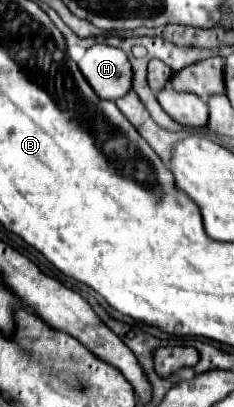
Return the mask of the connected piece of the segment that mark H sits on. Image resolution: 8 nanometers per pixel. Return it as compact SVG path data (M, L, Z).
M97 42L79 60L79 70L103 100L117 100L131 90L131 64L123 50Z

